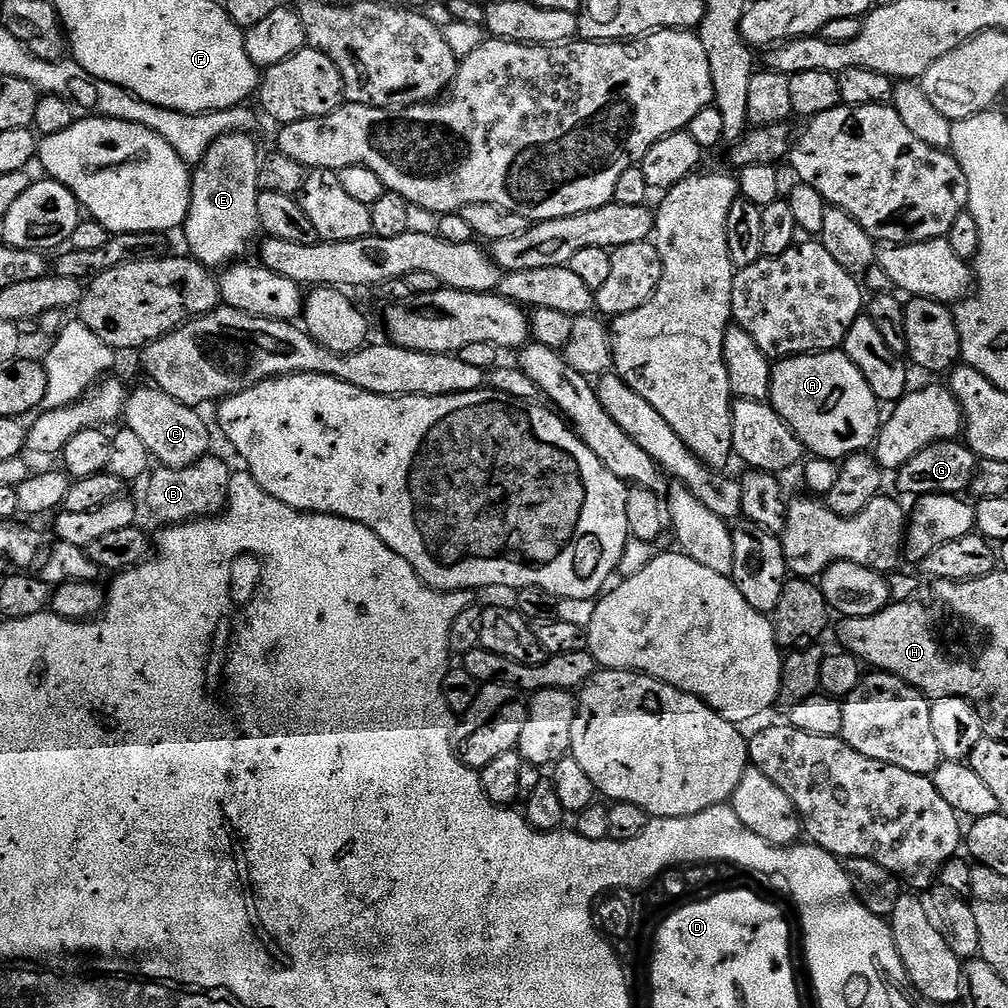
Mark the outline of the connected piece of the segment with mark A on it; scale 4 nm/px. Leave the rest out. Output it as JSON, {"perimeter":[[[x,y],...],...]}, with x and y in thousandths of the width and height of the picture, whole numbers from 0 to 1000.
{"perimeter":[[[836,347],[769,358],[764,400],[807,453],[828,458],[864,445],[873,430],[874,398]]]}

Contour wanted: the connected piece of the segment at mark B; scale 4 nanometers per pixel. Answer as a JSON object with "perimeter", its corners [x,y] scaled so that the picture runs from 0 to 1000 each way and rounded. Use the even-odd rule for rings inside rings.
{"perimeter":[[[205,450],[183,465],[159,462],[146,473],[147,504],[160,516],[160,521],[186,520],[188,516],[217,512],[225,505],[232,468],[231,465],[226,465],[224,457],[217,456],[212,451]]]}

